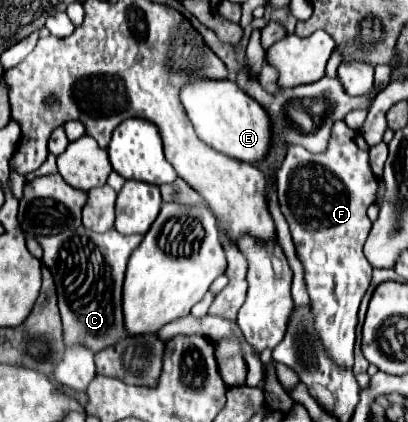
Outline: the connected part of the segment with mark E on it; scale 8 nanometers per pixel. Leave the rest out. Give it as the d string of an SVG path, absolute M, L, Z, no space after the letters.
M199 78L197 82L183 86L181 102L197 136L207 142L207 146L239 162L249 162L253 166L263 162L263 156L267 156L271 148L271 120L263 106L255 104L237 84L231 80Z

